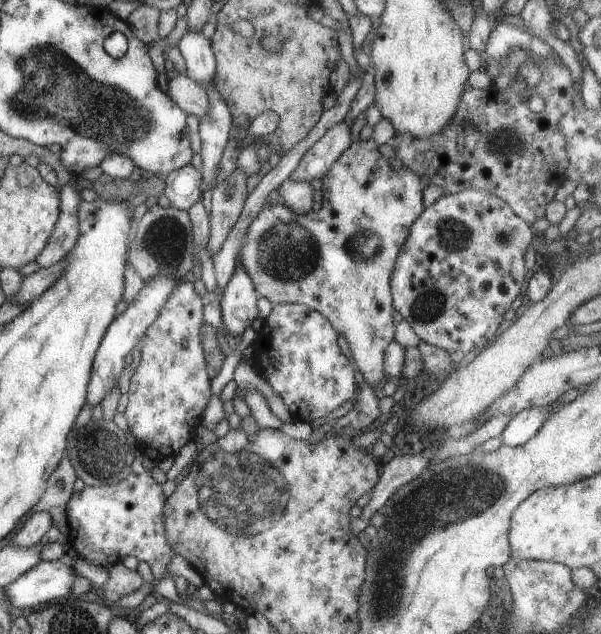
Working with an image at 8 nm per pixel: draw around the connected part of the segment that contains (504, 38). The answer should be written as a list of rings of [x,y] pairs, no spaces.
[[[500,22],[490,32],[484,51],[488,58],[498,63],[498,60],[502,60],[510,50],[516,50],[516,48],[530,50],[530,53],[538,58],[548,58],[551,55],[554,60],[562,62],[556,53],[552,52],[550,46],[544,44],[542,40],[530,36],[527,32],[516,28],[516,26],[501,24]]]

